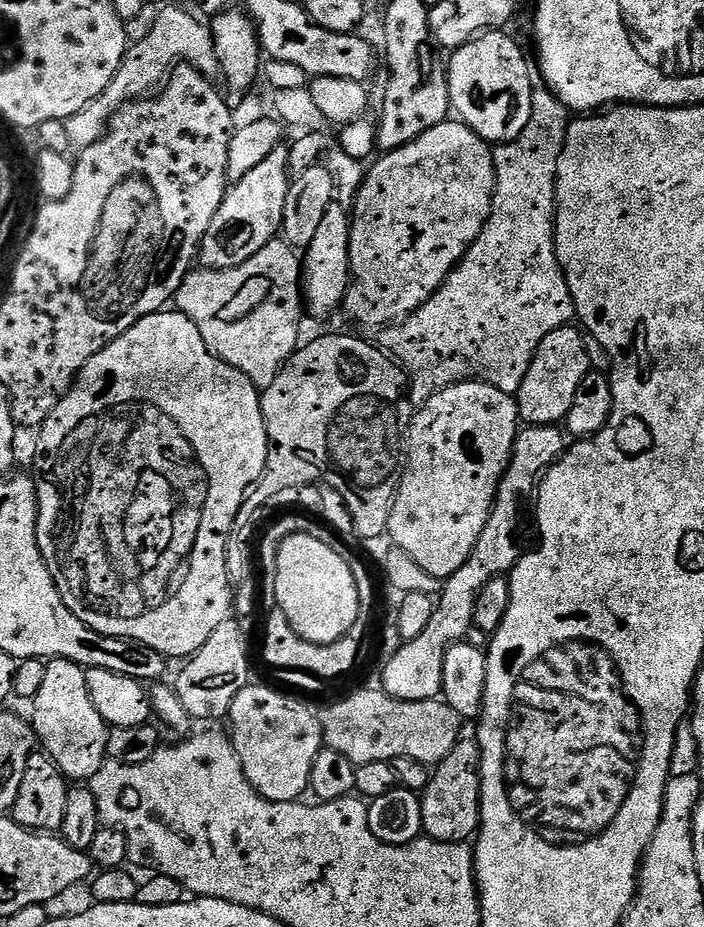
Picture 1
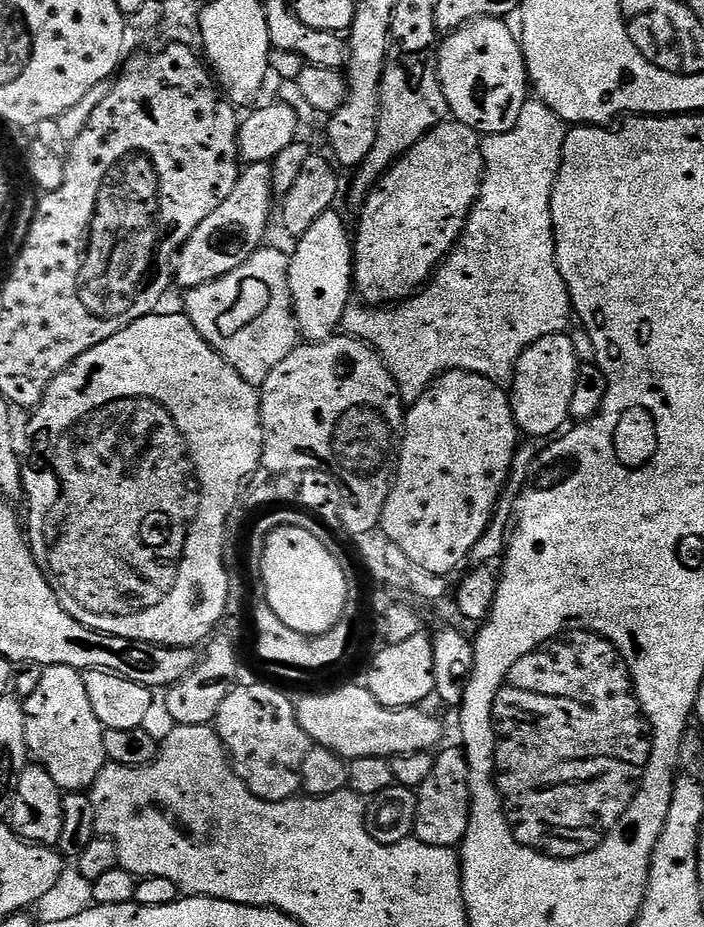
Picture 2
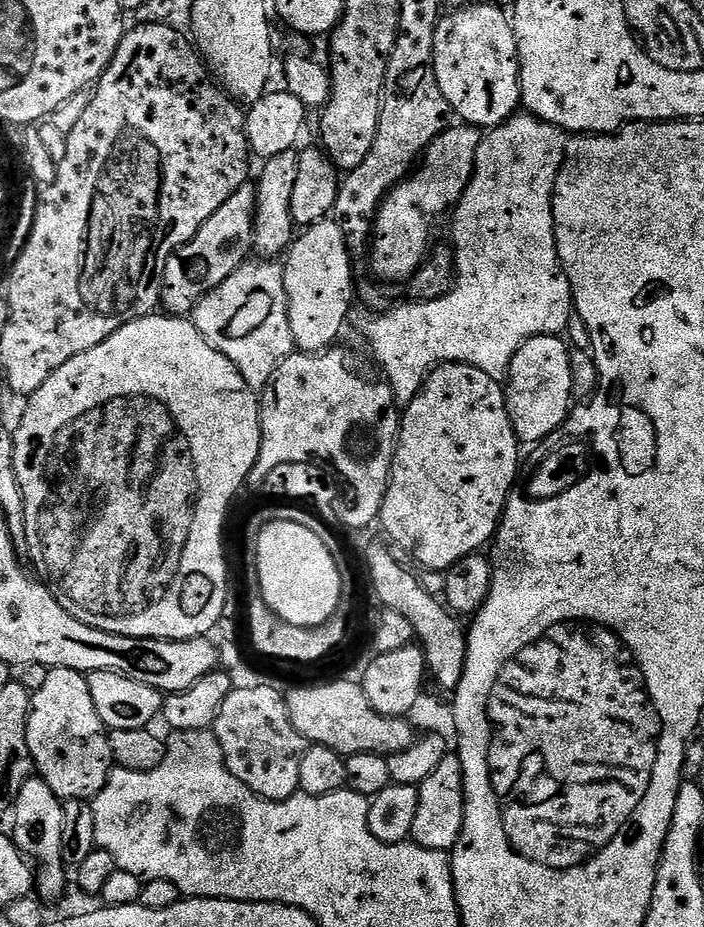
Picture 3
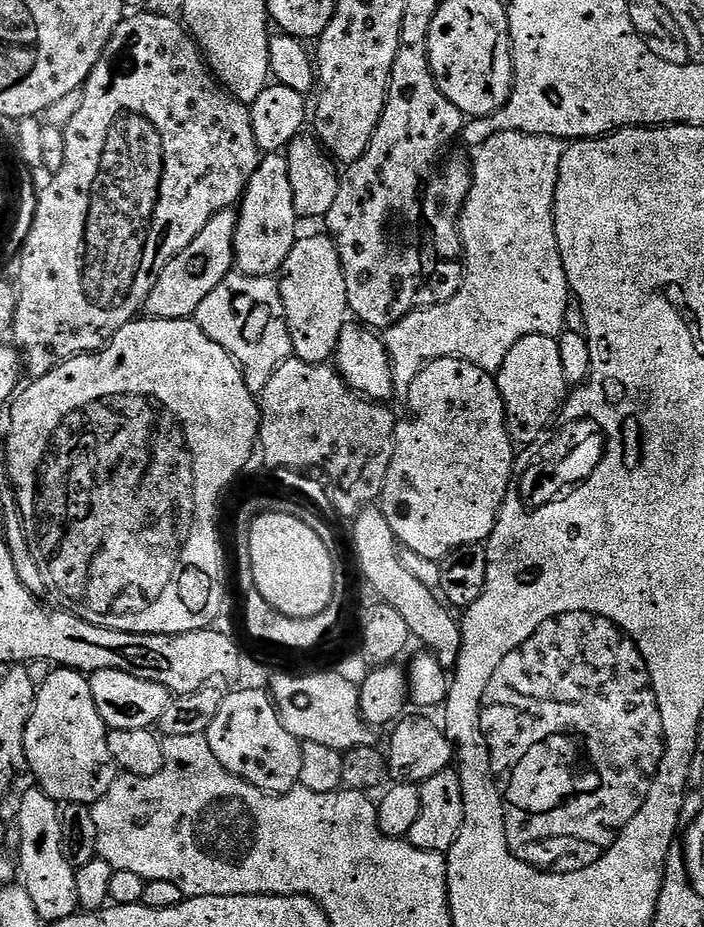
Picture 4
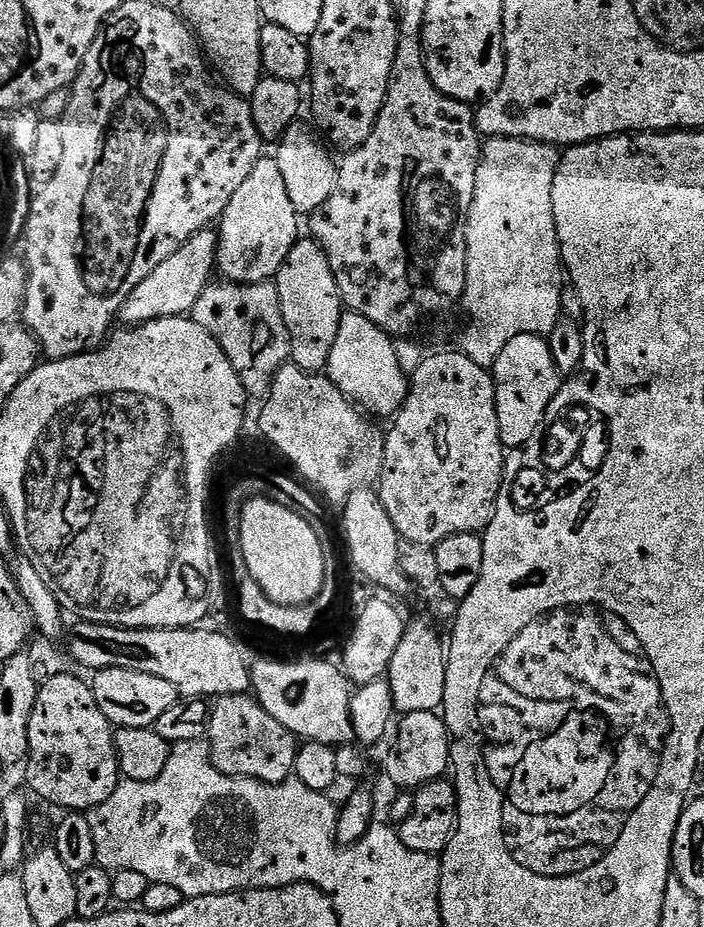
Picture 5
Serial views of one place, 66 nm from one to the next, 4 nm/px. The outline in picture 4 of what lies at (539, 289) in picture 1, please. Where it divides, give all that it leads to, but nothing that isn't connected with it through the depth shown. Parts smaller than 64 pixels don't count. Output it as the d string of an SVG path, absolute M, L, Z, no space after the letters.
M495 132L486 143L479 145L475 149L476 157L471 157L472 165L472 189L464 200L464 209L460 211L460 237L464 243L464 281L460 284L460 289L445 304L429 304L422 308L417 308L415 312L406 314L394 326L390 326L383 333L384 345L390 358L392 367L392 377L396 387L395 395L400 398L407 397L410 386L414 378L430 362L438 358L458 358L478 366L482 370L493 374L500 371L502 362L506 362L506 354L514 350L517 342L522 342L522 338L527 336L555 336L565 331L564 319L566 318L566 306L570 299L570 289L566 270L562 266L562 254L558 250L558 238L556 237L556 219L554 218L554 198L556 197L556 183L558 182L558 166L562 162L565 141L554 138L553 136L535 136L525 132Z

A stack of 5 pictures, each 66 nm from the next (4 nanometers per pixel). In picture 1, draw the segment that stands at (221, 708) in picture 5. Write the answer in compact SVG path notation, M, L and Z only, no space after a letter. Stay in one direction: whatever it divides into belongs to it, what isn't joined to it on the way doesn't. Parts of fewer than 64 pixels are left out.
M252 682L234 698L226 717L227 723L232 723L230 739L242 762L242 770L246 774L249 784L262 798L266 798L270 802L299 801L303 797L300 795L309 791L310 774L314 770L314 758L318 758L320 749L325 747L324 737L318 732L318 722L314 716L304 712L301 705L274 687Z

